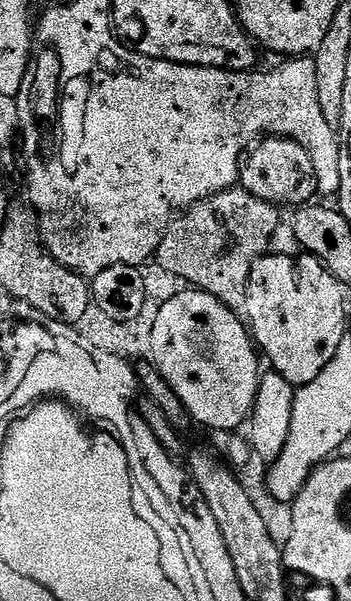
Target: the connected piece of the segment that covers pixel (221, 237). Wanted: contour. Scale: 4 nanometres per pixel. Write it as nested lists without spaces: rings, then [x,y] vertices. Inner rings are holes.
[[[230,187],[182,210],[163,233],[155,261],[196,290],[210,291],[223,305],[244,313],[251,269],[270,250],[269,238],[281,223],[280,214],[274,204],[255,197],[244,187]]]

